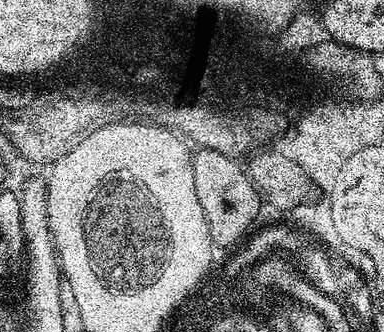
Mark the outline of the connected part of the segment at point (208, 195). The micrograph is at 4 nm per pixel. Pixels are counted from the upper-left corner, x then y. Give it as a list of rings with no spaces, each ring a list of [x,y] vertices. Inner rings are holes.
[[[203,149],[203,157],[197,163],[197,179],[193,179],[193,183],[197,183],[197,199],[206,219],[211,221],[215,241],[223,241],[223,245],[227,245],[227,241],[235,241],[243,229],[249,228],[249,222],[254,218],[253,211],[261,211],[261,197],[253,197],[255,187],[248,170],[234,157]]]

